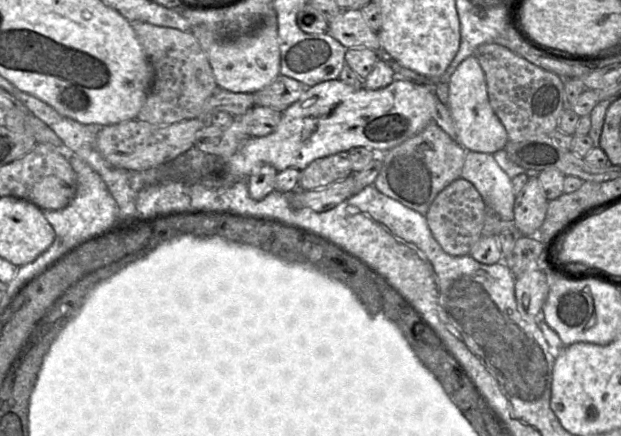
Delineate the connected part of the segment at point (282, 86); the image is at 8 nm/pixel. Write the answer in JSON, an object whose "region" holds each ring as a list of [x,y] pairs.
{"region":[[[278,75],[272,83],[254,93],[254,104],[283,112],[302,96],[306,88],[293,78]]]}

